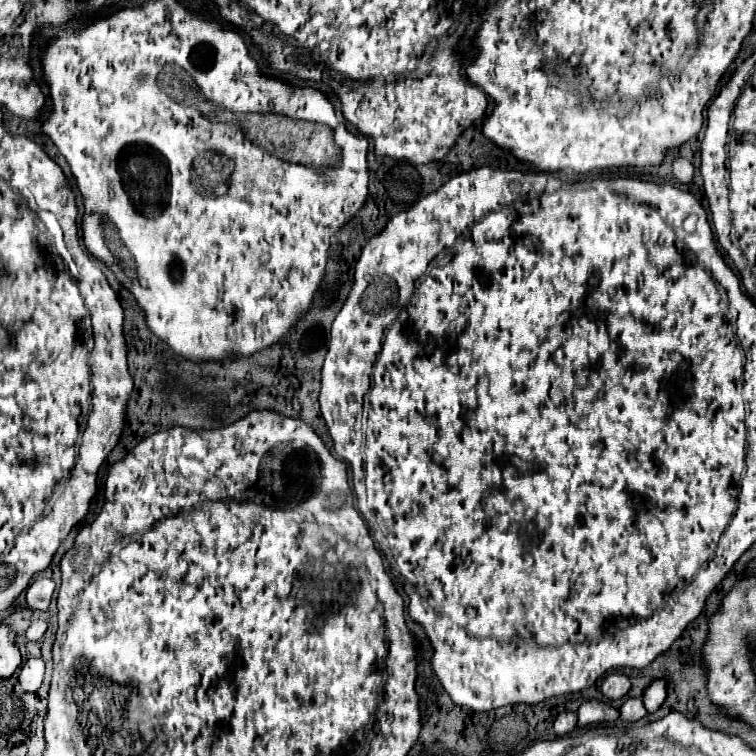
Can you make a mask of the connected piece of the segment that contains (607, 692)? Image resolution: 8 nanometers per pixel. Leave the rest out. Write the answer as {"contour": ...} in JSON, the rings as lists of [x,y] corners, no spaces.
{"contour":[[[611,672],[609,676],[605,676],[605,680],[603,680],[603,684],[601,684],[601,692],[603,692],[603,696],[609,698],[609,700],[619,700],[619,698],[623,698],[623,696],[629,692],[629,688],[631,688],[631,682],[629,682],[629,678],[627,678],[625,674],[621,674],[621,672]]]}

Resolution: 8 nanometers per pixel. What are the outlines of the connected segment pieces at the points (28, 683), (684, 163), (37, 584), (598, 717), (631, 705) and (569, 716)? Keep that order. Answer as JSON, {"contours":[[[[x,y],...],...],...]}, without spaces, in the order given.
{"contours":[[[[29,658],[27,662],[23,662],[21,670],[19,670],[19,682],[23,686],[23,690],[27,692],[37,692],[41,682],[43,682],[43,660],[41,658]]],[[[675,158],[675,160],[673,160],[673,176],[675,176],[679,182],[683,182],[683,184],[691,182],[693,172],[695,172],[695,168],[693,168],[693,164],[691,164],[689,160],[685,160],[685,158]]],[[[37,578],[29,588],[27,588],[27,604],[33,610],[47,610],[51,596],[55,590],[55,582],[51,578]]],[[[587,700],[579,706],[579,726],[587,726],[593,722],[603,722],[603,720],[617,720],[619,710],[601,702],[601,700]]],[[[629,698],[621,706],[621,720],[623,722],[637,722],[647,714],[641,698]]],[[[561,712],[553,724],[553,728],[559,736],[567,736],[575,726],[577,726],[577,714],[575,712]]]]}

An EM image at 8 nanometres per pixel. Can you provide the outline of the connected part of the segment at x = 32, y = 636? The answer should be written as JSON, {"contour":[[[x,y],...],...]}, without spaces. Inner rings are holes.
{"contour":[[[33,620],[25,636],[27,636],[27,640],[41,640],[45,630],[47,630],[47,622],[45,620]]]}

